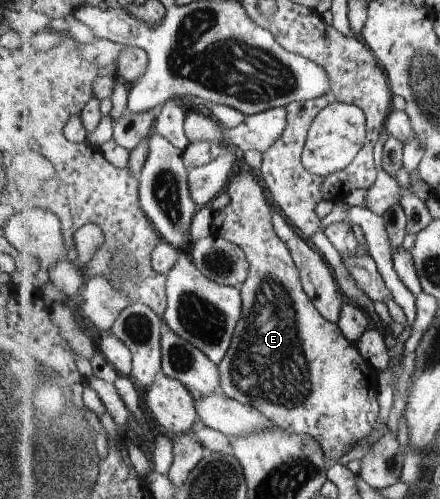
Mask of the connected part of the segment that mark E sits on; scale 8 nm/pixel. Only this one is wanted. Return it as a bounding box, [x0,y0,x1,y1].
[212,170,381,462]

